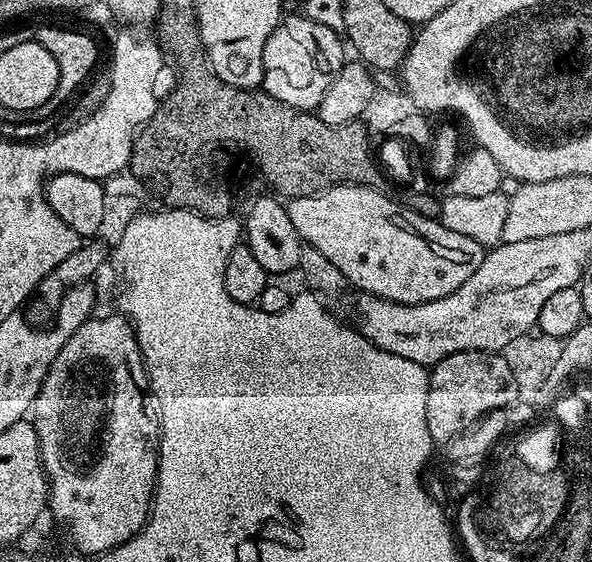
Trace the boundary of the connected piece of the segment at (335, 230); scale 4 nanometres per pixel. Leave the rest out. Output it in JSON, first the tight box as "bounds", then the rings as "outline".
{"bounds":[288,184,486,304],"outline":[[[342,184],[320,194],[294,198],[288,203],[291,224],[295,224],[295,232],[299,232],[304,245],[323,252],[343,272],[346,283],[358,286],[356,289],[362,294],[374,294],[399,304],[423,304],[455,292],[483,264],[486,247],[467,236],[459,236],[459,232],[451,232],[436,218],[424,218],[400,201],[392,202],[386,194],[372,186]]]}

